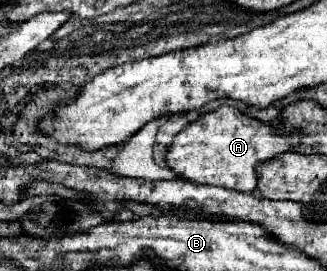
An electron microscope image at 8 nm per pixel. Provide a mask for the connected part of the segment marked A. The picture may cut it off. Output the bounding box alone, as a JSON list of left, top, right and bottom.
[166,106,302,192]

